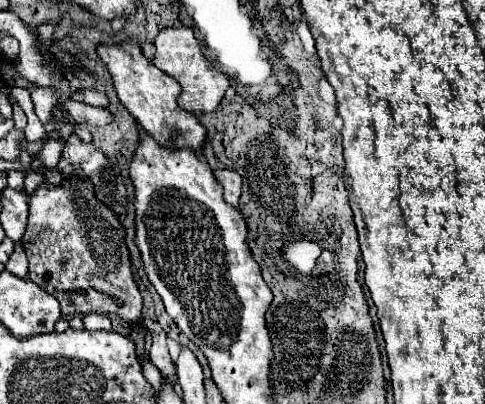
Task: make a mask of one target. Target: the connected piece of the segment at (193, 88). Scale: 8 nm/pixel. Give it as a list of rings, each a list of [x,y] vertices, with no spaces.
[[[185,26],[165,28],[157,34],[155,48],[157,48],[157,52],[155,52],[153,64],[167,76],[175,78],[183,88],[183,92],[179,96],[179,108],[183,108],[187,112],[213,112],[219,106],[219,102],[223,100],[223,96],[229,88],[229,80],[223,72],[213,68],[213,62],[209,62],[205,58],[201,44],[195,38],[193,30],[185,28]]]

